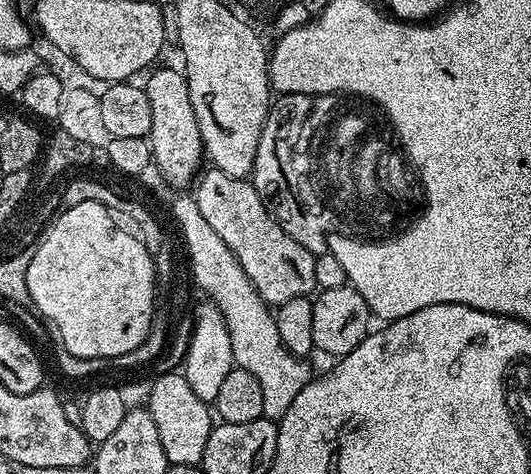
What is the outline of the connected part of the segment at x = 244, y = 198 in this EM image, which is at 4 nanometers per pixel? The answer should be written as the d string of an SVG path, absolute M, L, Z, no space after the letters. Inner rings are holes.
M208 167L197 176L190 196L198 211L202 211L202 219L206 219L222 243L234 251L242 271L246 271L250 283L269 307L309 296L316 289L314 263L317 254L302 247L298 239L290 236L276 222L251 180L231 177L226 175L226 171Z

